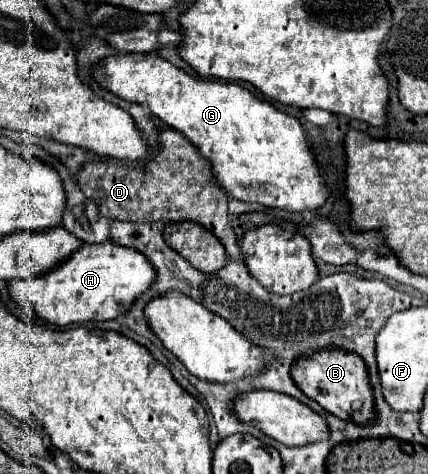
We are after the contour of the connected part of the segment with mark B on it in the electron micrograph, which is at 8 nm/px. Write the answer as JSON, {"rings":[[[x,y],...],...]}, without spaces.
{"rings":[[[324,348],[320,352],[308,352],[308,356],[300,356],[300,360],[290,368],[290,376],[296,386],[312,400],[316,400],[326,412],[352,420],[354,424],[368,424],[374,420],[372,406],[372,390],[368,384],[366,364],[354,352],[342,348]]]}

